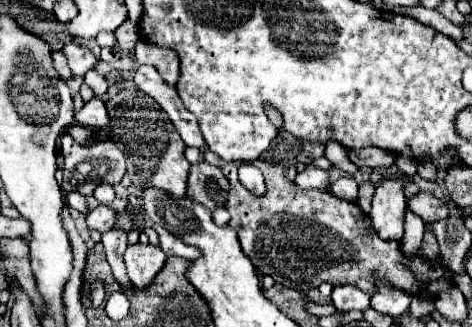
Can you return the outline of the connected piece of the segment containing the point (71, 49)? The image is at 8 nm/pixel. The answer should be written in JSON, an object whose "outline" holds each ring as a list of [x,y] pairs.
{"outline":[[[68,42],[64,46],[64,54],[68,58],[72,74],[76,74],[76,76],[84,76],[88,70],[92,70],[98,64],[92,48],[76,44],[76,42]]]}

